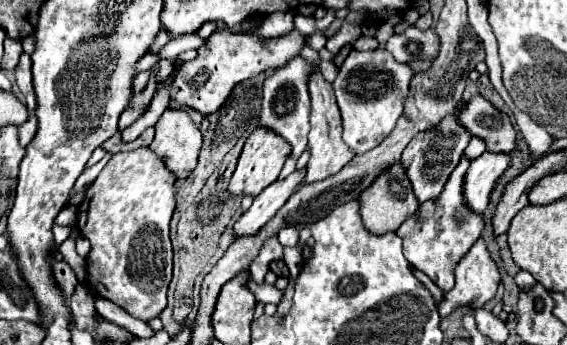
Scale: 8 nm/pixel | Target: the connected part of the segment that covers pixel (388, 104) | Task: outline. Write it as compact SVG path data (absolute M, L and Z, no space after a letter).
M377 48L373 52L351 50L351 54L345 58L337 80L333 82L333 90L343 116L343 142L355 154L365 154L393 132L403 114L413 74L415 72L409 64L397 62L393 56L389 56L389 52L385 52L385 48Z

